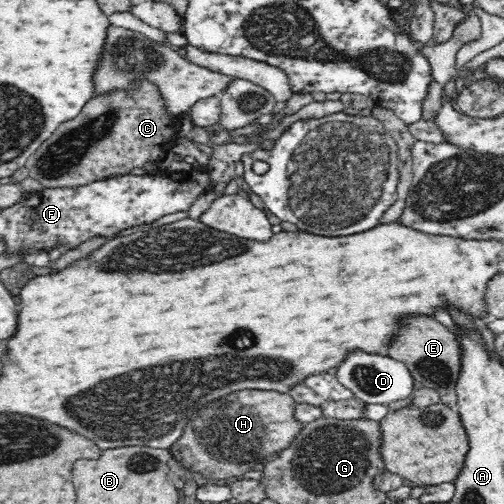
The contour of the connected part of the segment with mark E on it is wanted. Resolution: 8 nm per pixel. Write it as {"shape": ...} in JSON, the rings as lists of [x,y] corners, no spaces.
{"shape":[[[424,314],[400,316],[398,330],[394,332],[390,344],[383,352],[390,358],[398,359],[405,364],[412,378],[422,382],[424,387],[432,387],[440,395],[441,402],[454,409],[457,408],[457,392],[455,384],[459,375],[461,352],[456,337],[446,326]]]}

